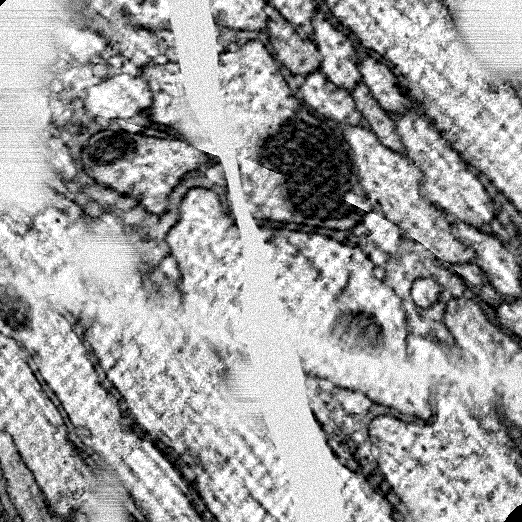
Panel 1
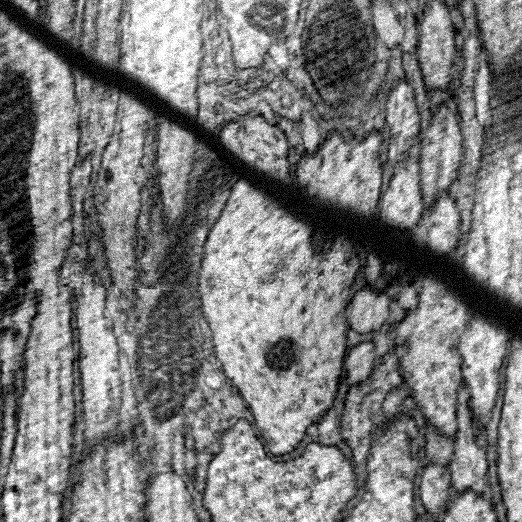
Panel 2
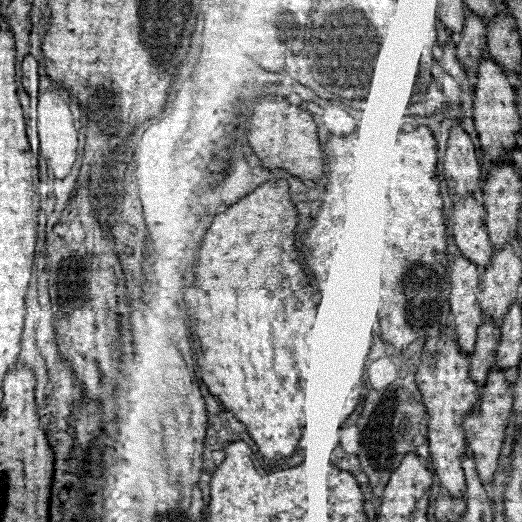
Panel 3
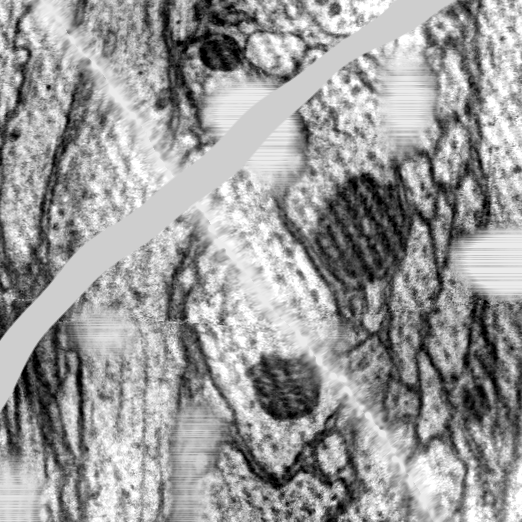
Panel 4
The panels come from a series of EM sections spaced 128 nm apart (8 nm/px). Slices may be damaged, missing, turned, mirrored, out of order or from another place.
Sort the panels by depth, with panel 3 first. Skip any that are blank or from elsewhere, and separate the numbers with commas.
3, 2, 1, 4

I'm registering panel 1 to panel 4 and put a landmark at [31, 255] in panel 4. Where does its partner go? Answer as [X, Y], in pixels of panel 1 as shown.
[107, 418]

